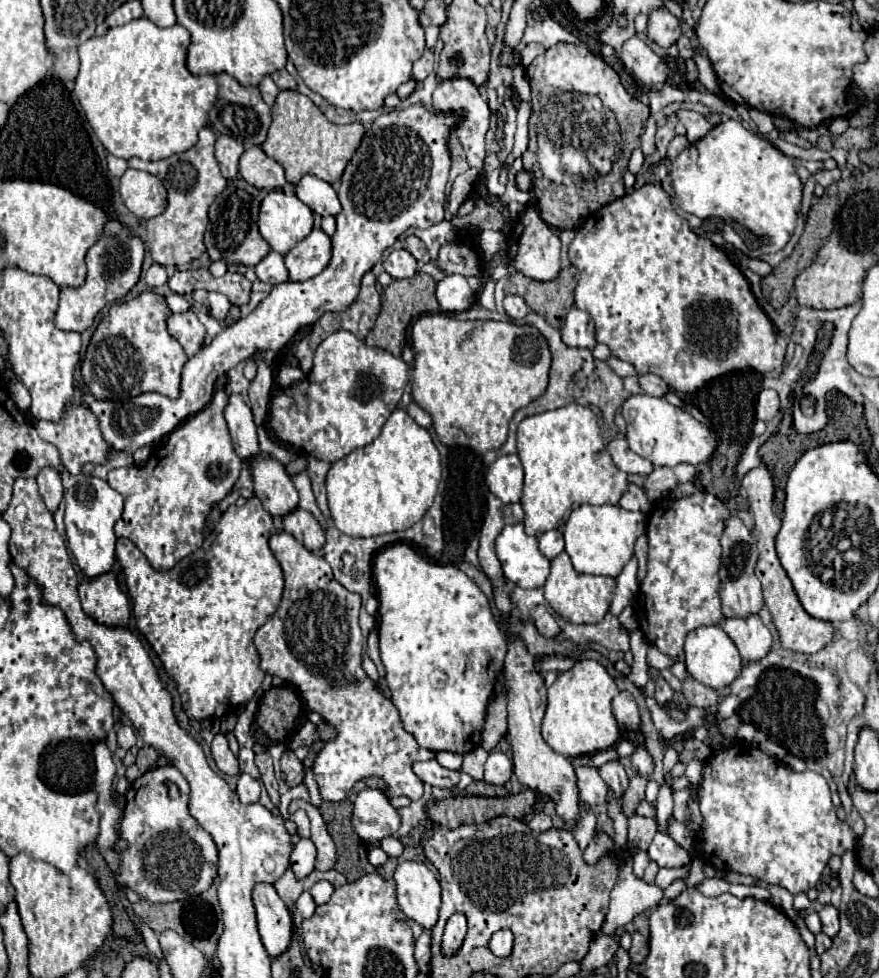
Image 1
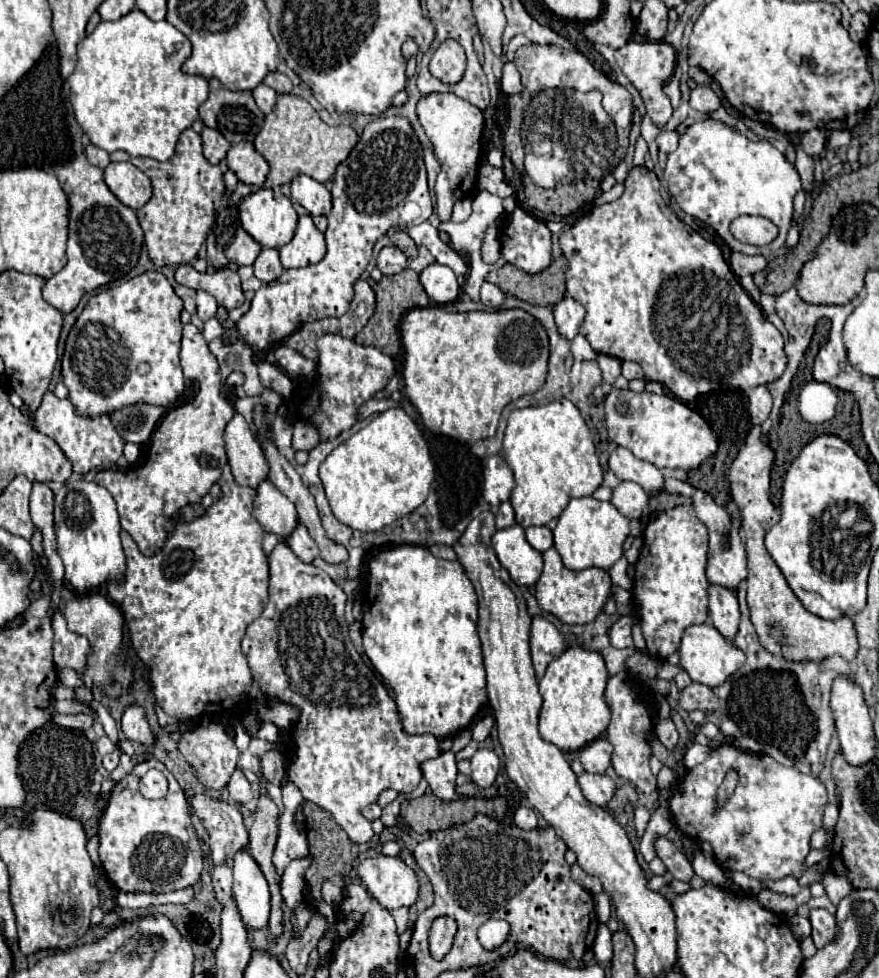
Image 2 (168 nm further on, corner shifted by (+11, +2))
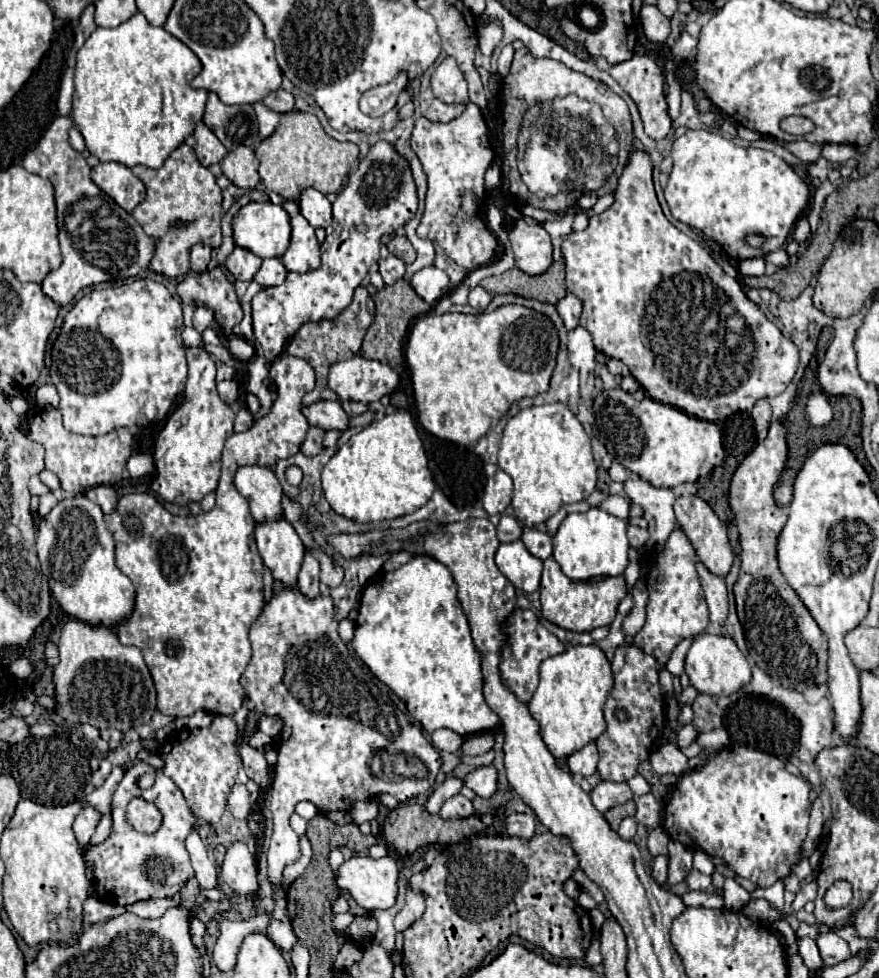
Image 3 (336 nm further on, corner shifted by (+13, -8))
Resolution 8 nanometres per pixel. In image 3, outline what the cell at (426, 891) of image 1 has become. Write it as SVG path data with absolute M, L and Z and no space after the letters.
M354 854L336 870L336 886L356 900L358 906L366 910L384 910L390 908L398 894L398 864L394 858L372 858L368 854Z

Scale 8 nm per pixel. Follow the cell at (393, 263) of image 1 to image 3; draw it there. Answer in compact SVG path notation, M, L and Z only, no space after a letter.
M388 256L386 260L380 260L380 274L386 284L394 284L396 280L406 278L406 264L396 256Z

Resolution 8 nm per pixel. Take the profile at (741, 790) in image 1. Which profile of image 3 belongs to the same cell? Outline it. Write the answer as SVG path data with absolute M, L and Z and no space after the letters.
M728 746L710 756L710 760L702 768L692 770L678 780L666 804L664 830L672 840L682 842L686 848L702 850L714 858L720 858L738 876L766 888L776 880L782 880L790 872L790 868L800 862L810 806L812 802L808 782L800 776L790 774L786 770L786 760L742 746Z

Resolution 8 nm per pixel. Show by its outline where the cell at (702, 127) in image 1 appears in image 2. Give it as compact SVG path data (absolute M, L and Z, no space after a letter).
M628 42L626 46L616 50L616 62L622 68L622 72L628 76L628 80L634 84L634 88L638 88L648 116L652 118L652 122L656 126L664 126L672 114L672 106L668 96L662 92L662 86L666 82L666 78L670 78L672 70L674 70L674 58L676 52L670 44L666 42Z

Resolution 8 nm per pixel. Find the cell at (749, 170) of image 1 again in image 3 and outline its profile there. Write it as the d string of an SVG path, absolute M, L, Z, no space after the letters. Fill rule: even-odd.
M688 130L680 138L674 140L672 146L674 168L668 178L668 186L664 190L664 198L668 202L670 214L688 224L694 230L704 232L708 238L716 240L734 260L746 260L756 256L766 256L774 250L780 250L790 240L792 228L796 220L806 212L810 200L808 184L788 166L780 156L760 150L760 148L740 148L734 142L706 130ZM746 236L762 236L766 242L760 248L752 248L746 242Z

